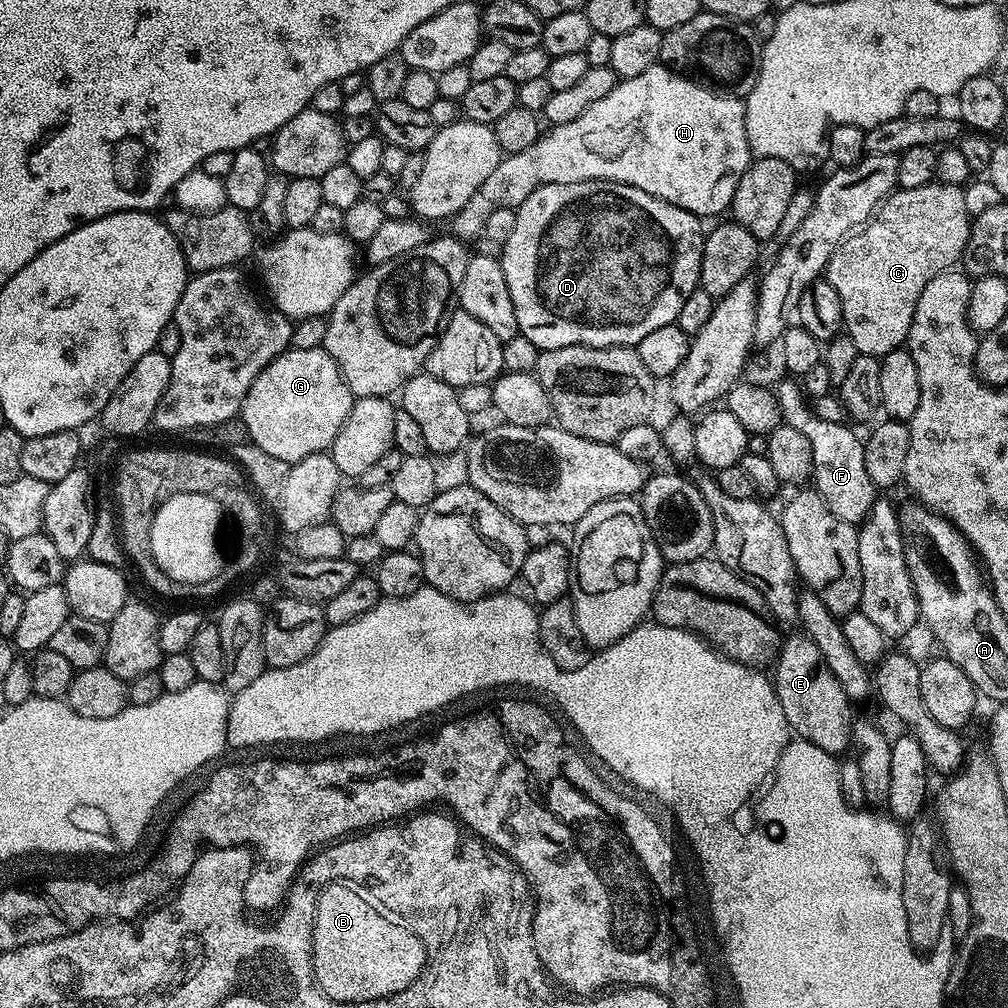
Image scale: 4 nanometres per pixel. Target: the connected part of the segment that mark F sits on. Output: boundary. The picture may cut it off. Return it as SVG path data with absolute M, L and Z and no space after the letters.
M784 378L780 385L775 385L774 391L778 398L780 415L783 423L794 426L794 430L802 430L810 442L810 451L814 454L812 463L811 483L816 492L822 494L826 506L842 522L850 522L857 526L864 523L873 502L878 498L878 488L872 484L870 475L866 472L863 439L851 432L847 423L826 422L816 412L815 407L804 397L804 392L799 388L797 381Z

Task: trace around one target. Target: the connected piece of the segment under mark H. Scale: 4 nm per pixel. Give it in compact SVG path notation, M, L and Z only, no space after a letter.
M663 66L646 70L646 74L638 74L638 78L620 80L614 86L614 90L610 90L610 94L606 94L606 98L601 98L599 102L594 102L594 106L588 107L587 110L582 110L582 114L578 114L578 118L574 118L574 122L562 122L561 124L551 125L547 130L541 131L538 142L534 142L534 146L528 147L527 150L518 150L518 154L505 155L498 162L496 169L491 172L490 178L486 178L486 182L482 182L482 186L478 190L474 190L473 196L470 197L470 202L466 202L466 206L462 206L462 210L456 213L454 219L451 221L451 224L453 223L453 229L451 228L451 231L461 241L475 241L477 238L484 236L484 227L490 218L490 214L494 214L494 210L517 209L522 202L526 202L526 198L530 198L530 194L534 194L534 190L538 190L542 186L565 184L566 182L586 182L587 180L609 180L610 182L618 182L626 186L634 186L638 190L646 190L646 194L650 194L654 198L662 198L666 202L670 202L687 212L693 212L694 215L701 218L716 216L719 212L727 213L732 206L734 190L738 190L738 182L742 178L742 174L754 159L754 153L748 147L748 135L746 134L746 122L744 121L744 105L745 101L743 99L721 94Z

